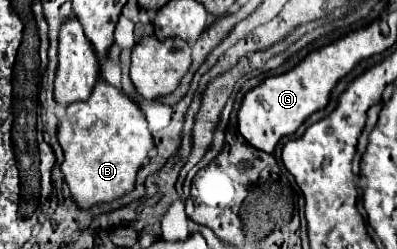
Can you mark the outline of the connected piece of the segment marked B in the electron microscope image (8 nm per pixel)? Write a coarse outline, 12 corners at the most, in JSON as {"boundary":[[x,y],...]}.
{"boundary":[[107,81],[57,129],[81,209],[135,189],[153,137]]}

